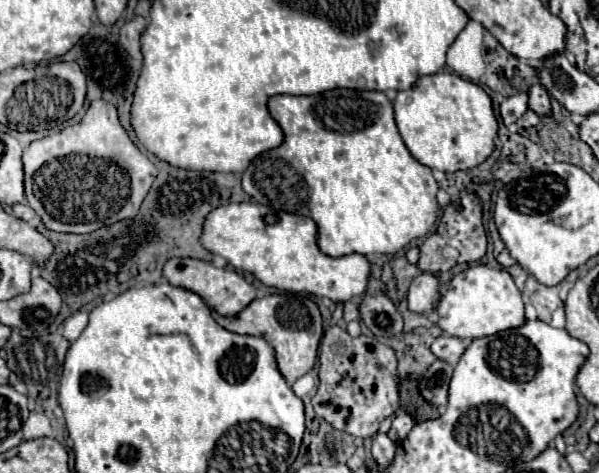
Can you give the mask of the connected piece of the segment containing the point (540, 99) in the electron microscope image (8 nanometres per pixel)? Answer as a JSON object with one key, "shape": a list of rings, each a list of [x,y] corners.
{"shape":[[[533,85],[529,89],[529,109],[533,109],[539,117],[551,115],[551,97],[543,85]]]}

